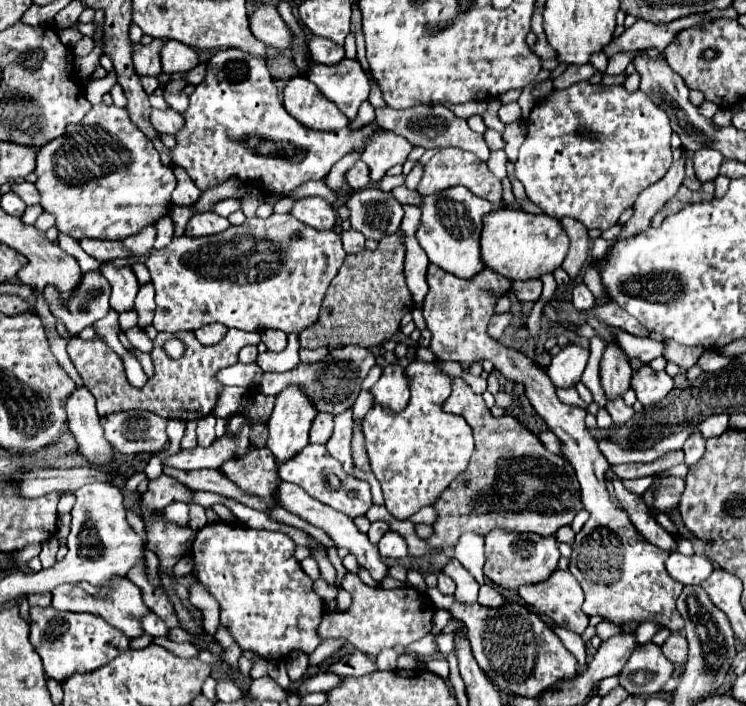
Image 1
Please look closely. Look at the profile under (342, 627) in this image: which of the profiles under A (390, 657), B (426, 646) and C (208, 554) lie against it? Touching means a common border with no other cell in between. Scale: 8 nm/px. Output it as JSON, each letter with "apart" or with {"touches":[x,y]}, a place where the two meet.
{"A":{"touches":[382,649]},"B":{"touches":[418,639]},"C":{"touches":[319,626]}}

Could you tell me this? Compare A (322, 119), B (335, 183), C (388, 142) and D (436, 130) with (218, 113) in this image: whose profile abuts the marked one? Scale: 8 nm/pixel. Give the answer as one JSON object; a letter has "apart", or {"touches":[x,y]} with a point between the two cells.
{"A":{"touches":[306,125]},"B":{"touches":[341,158]},"C":{"touches":[371,140]},"D":{"touches":[378,124]}}

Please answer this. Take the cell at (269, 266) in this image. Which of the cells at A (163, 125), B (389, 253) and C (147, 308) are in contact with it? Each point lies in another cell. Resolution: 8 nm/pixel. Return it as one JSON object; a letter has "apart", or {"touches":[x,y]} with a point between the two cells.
{"A":"apart","B":{"touches":[323,296]},"C":{"touches":[154,301]}}

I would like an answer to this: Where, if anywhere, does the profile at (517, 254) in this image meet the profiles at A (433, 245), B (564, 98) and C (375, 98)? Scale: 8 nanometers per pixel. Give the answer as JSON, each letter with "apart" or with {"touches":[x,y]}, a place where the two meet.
{"A":{"touches":[480,236]},"B":{"touches":[551,216]},"C":"apart"}

